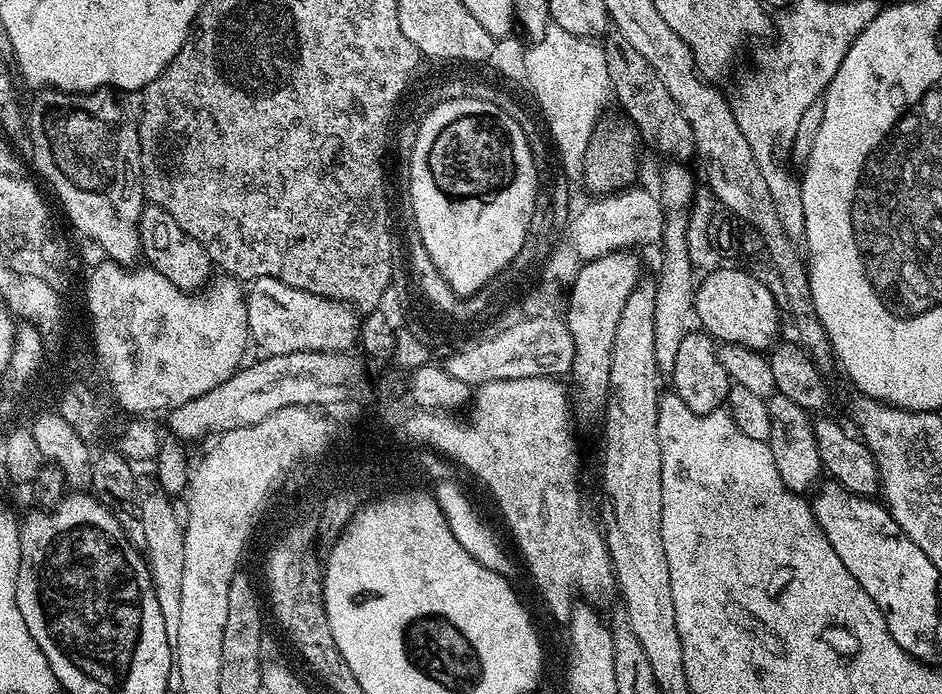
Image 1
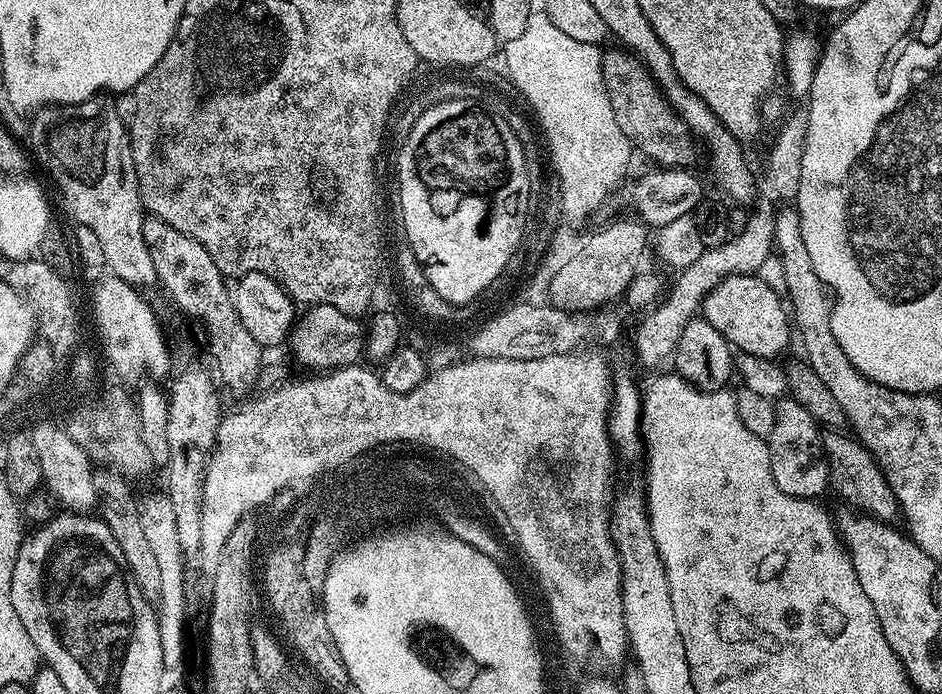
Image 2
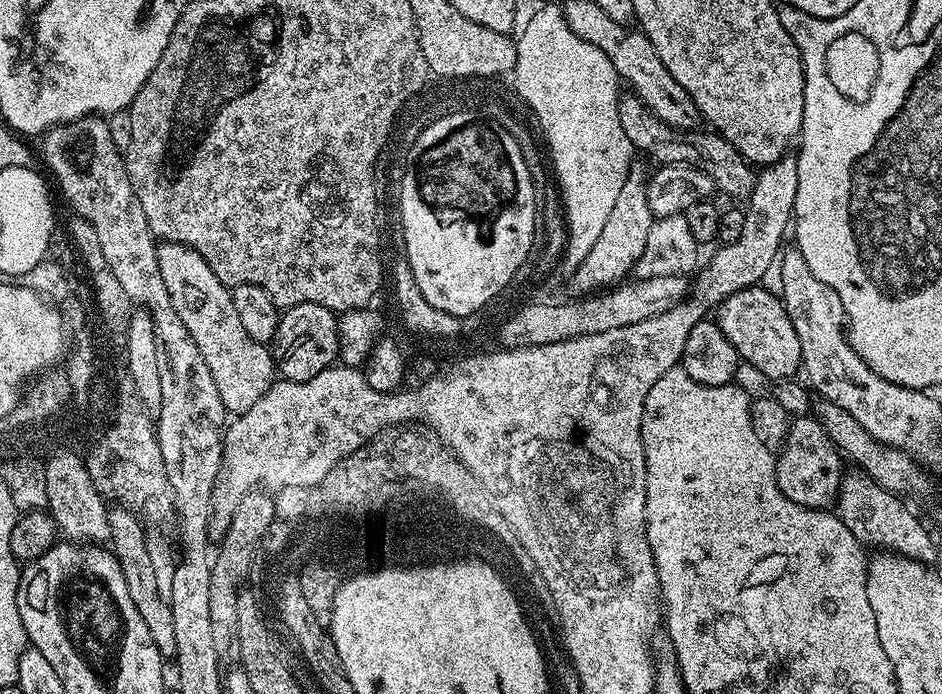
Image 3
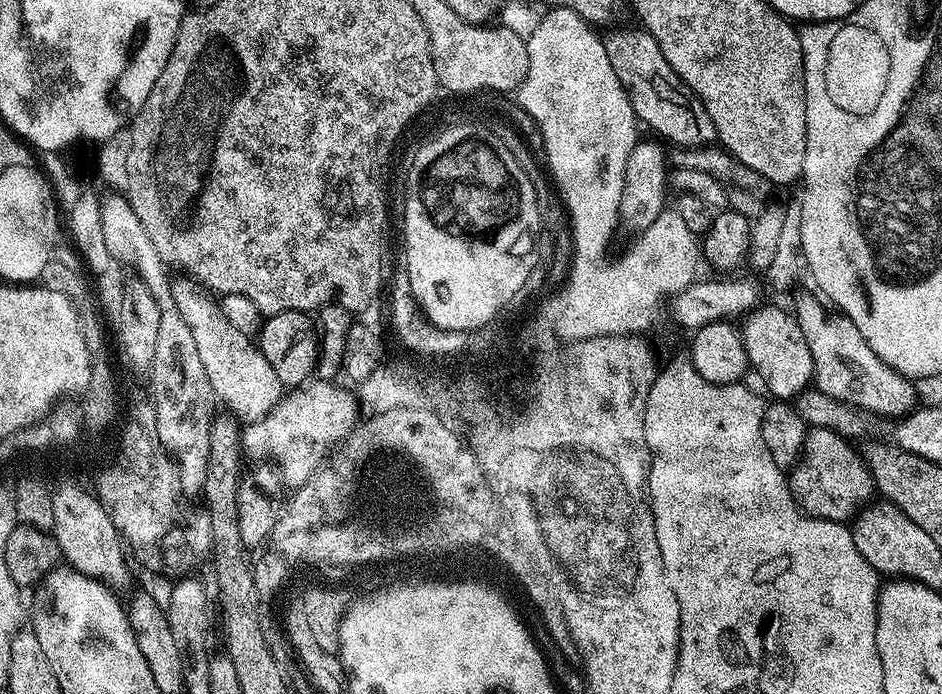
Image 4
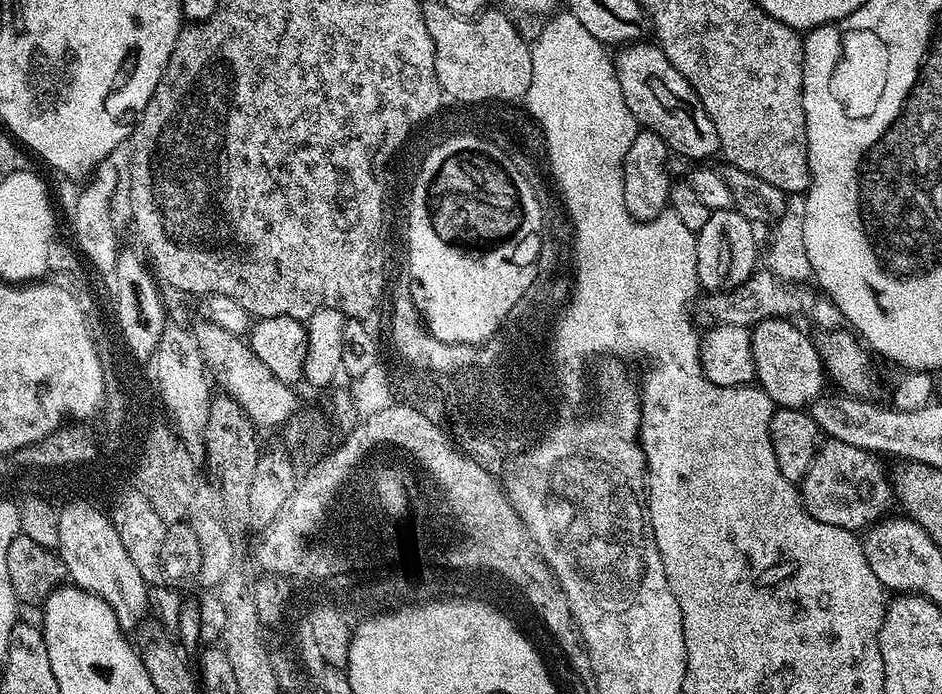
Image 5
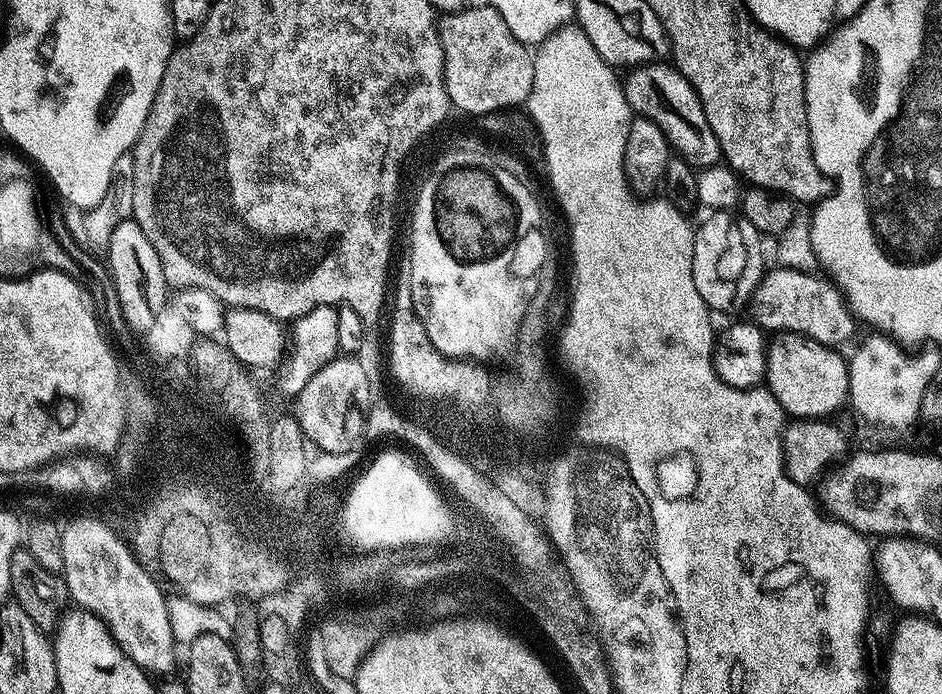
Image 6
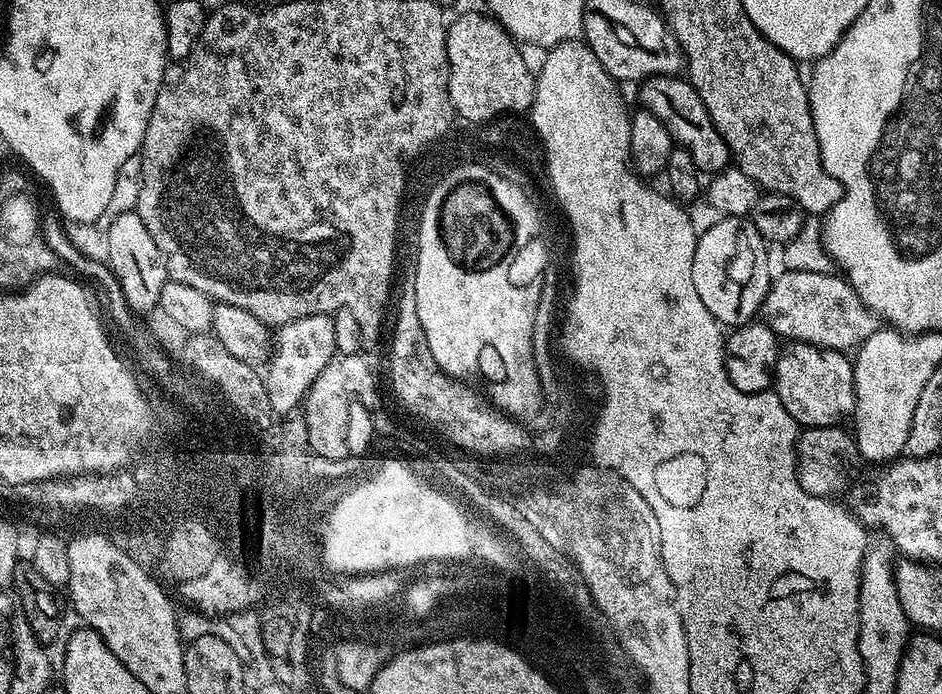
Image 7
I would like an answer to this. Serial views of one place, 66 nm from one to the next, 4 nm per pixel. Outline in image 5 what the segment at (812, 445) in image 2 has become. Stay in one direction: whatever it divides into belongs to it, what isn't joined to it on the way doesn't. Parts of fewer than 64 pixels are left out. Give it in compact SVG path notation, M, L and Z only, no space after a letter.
M825 439L817 447L810 470L798 484L798 491L810 518L826 526L849 530L867 529L881 519L891 509L888 507L893 507L894 497L892 485L886 482L885 473L884 476L880 473L880 464L876 460L879 459L871 452L846 446L846 442Z

